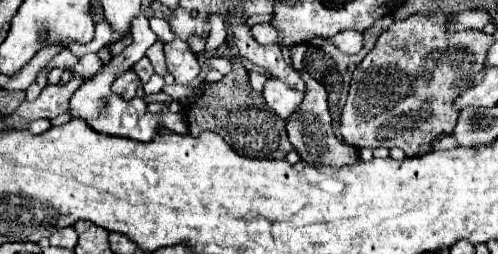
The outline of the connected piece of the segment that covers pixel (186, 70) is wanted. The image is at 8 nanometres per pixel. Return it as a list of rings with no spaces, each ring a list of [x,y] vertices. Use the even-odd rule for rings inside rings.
[[[179,38],[165,42],[163,52],[165,52],[167,70],[169,70],[169,74],[173,74],[177,84],[191,84],[199,76],[201,66],[187,42],[183,42]]]

